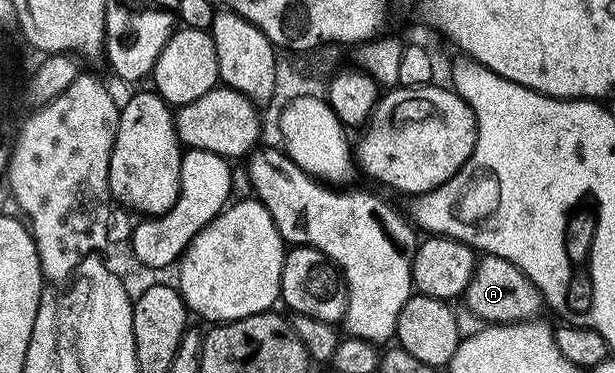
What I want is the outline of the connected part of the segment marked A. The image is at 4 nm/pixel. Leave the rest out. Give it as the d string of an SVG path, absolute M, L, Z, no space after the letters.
M482 254L474 263L472 280L464 295L464 304L480 318L484 324L505 324L507 322L529 322L537 319L544 310L542 293L524 276L516 264L495 254Z

